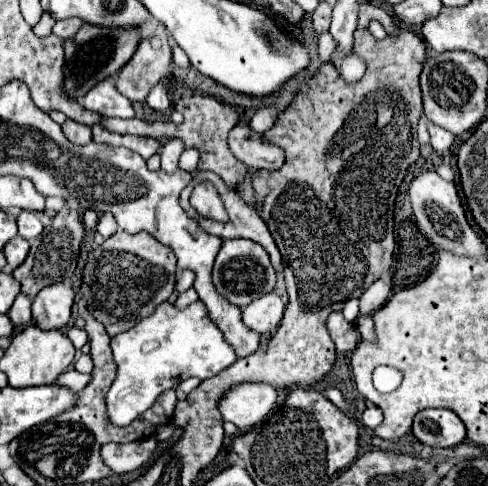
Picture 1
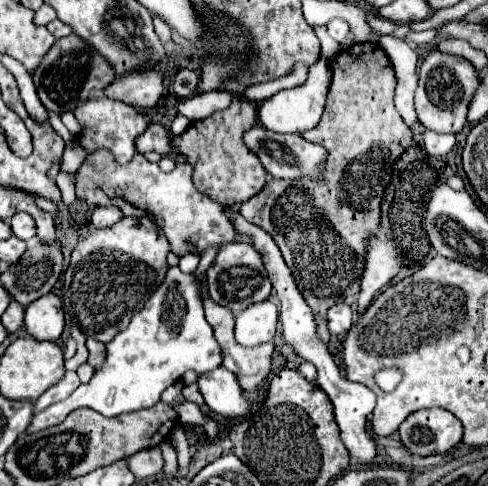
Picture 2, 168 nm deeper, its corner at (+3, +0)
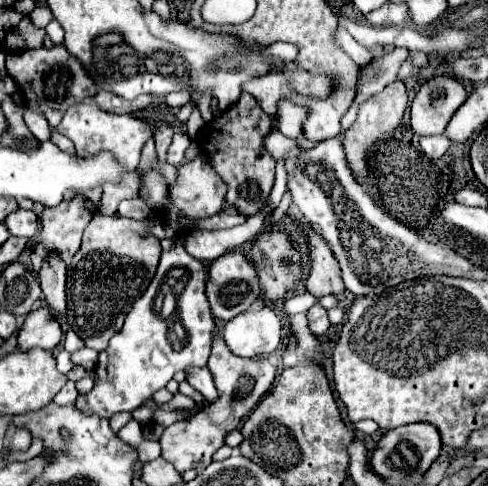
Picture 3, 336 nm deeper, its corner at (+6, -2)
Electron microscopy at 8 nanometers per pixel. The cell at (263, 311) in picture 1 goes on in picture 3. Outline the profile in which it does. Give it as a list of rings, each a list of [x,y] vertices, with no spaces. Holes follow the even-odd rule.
[[[268,306],[242,312],[222,328],[222,338],[230,352],[242,358],[274,352],[280,344],[280,334],[282,322]]]

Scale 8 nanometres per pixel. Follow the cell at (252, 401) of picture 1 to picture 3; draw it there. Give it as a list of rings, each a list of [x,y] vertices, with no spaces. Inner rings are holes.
[[[188,366],[186,368],[186,380],[190,382],[190,386],[194,386],[206,402],[214,402],[216,396],[218,396],[218,390],[214,386],[214,380],[212,380],[212,374],[208,368],[194,368],[194,366]]]

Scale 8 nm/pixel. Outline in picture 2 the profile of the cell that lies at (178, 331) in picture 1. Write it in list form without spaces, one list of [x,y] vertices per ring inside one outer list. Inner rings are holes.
[[[177,266],[169,268],[163,284],[145,302],[145,308],[133,316],[129,326],[107,344],[107,360],[87,384],[81,384],[67,400],[51,404],[35,414],[27,434],[59,424],[71,410],[93,408],[103,416],[119,416],[151,408],[159,402],[161,392],[181,380],[187,370],[199,376],[219,368],[223,362],[219,344],[209,322],[203,316],[199,284],[193,274],[183,274]]]

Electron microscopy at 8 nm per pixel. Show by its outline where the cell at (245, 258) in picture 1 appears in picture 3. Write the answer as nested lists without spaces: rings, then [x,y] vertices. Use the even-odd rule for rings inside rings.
[[[226,252],[220,258],[216,258],[210,264],[208,272],[208,282],[206,282],[206,296],[210,302],[210,310],[214,318],[218,320],[232,320],[234,316],[246,312],[252,304],[260,300],[260,284],[258,284],[258,274],[252,262],[248,262],[242,254],[238,252]]]

